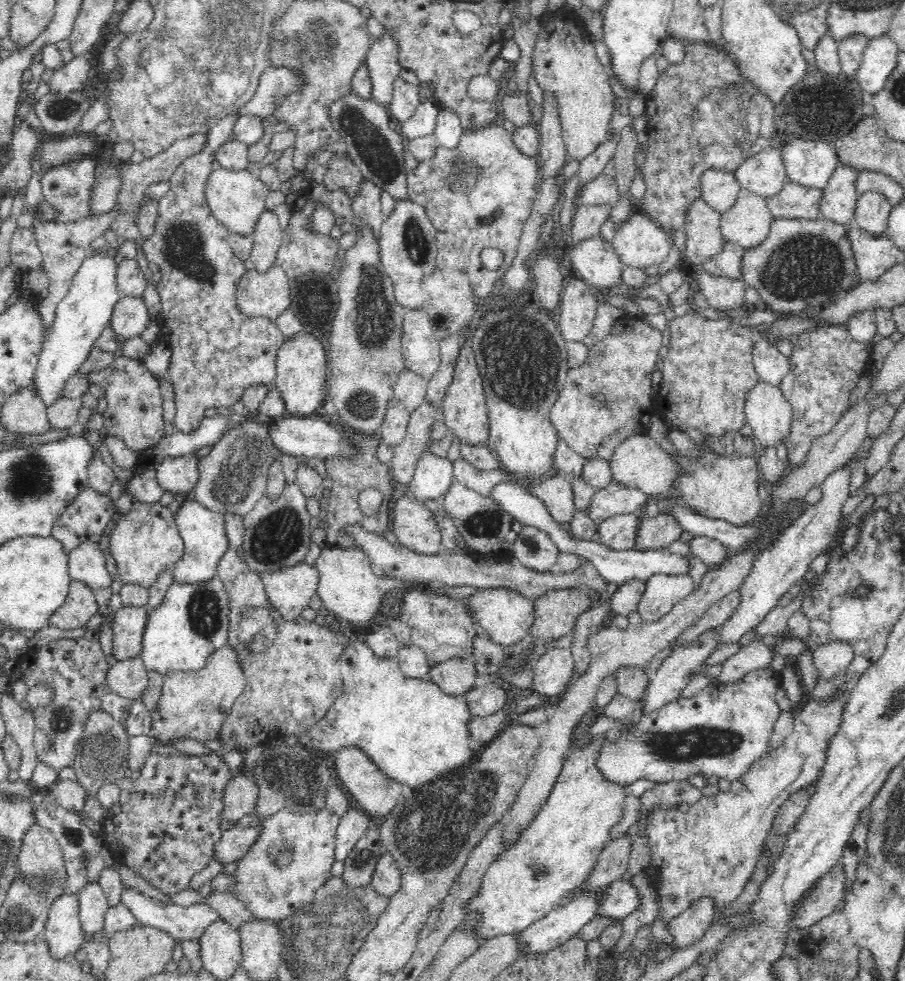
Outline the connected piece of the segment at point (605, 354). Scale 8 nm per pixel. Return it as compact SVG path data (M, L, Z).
M624 315L612 324L608 336L591 344L587 360L569 370L567 380L551 406L549 417L557 435L562 437L574 452L580 453L585 459L609 459L620 441L630 435L646 432L649 418L656 406L655 402L651 401L652 380L649 374L655 371L656 361L664 348L663 335L664 332L652 327L642 317Z

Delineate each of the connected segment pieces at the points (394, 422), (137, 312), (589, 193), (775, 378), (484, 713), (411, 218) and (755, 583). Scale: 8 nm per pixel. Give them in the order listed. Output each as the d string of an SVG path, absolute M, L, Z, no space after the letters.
M392 397L386 403L385 417L378 428L381 442L395 447L403 440L411 412L398 399Z
M121 296L113 306L110 327L125 339L140 336L151 319L141 297Z
M600 171L594 178L578 183L573 198L573 212L579 207L610 204L614 206L619 199L619 187L614 177Z
M756 337L753 343L753 363L759 379L779 385L789 370L789 358L778 351L774 342L767 337Z
M495 683L472 687L464 695L471 716L487 718L498 710L506 709L506 692Z
M409 195L394 201L394 210L385 218L378 231L382 268L392 279L396 300L404 308L424 307L421 289L423 276L437 267L437 231L430 221L426 207L413 201Z
M847 461L846 465L837 468L824 482L818 486L822 490L820 500L812 505L807 505L785 526L775 537L771 547L762 552L759 560L754 564L752 571L746 576L741 593L741 606L728 618L722 626L723 630L721 645L741 643L751 635L765 616L776 607L782 596L788 590L802 580L806 573L810 572L811 562L826 552L832 542L837 540L842 515L842 506L852 495L850 484L852 480L852 464Z

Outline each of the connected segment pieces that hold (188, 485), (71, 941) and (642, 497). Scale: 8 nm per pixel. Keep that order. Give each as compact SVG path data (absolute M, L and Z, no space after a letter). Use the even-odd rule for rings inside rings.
M191 453L181 457L166 457L155 468L156 484L163 492L178 498L186 497L197 481L197 462L200 457Z
M68 892L56 896L46 913L43 937L51 955L60 960L75 954L85 940L79 921L79 897Z
M616 482L597 489L587 506L587 515L596 523L614 515L626 515L644 509L651 496L640 489L626 488Z

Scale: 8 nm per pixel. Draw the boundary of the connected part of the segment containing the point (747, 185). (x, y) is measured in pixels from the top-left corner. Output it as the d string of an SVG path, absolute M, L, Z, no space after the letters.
M772 147L744 160L732 173L742 189L764 198L776 194L787 178L781 152Z

